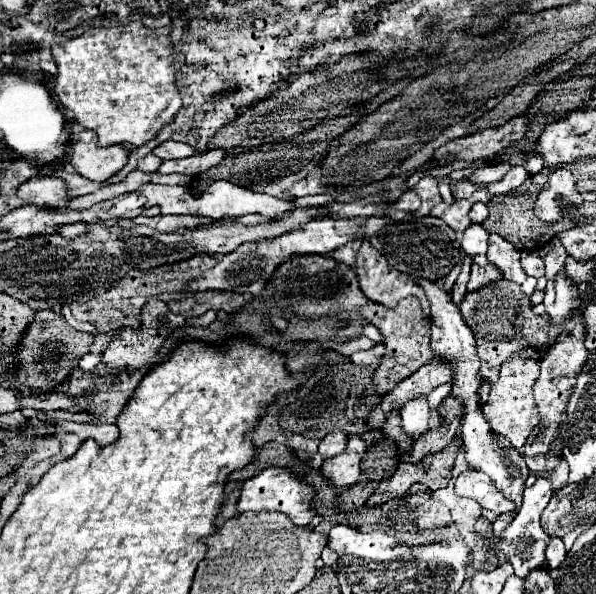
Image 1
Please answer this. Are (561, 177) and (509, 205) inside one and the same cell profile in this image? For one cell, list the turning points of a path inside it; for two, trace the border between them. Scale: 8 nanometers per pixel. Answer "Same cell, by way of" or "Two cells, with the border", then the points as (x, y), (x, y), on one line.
Two cells, with the border (553, 169), (552, 173), (547, 177), (541, 192), (535, 199), (533, 211), (535, 216), (543, 222), (565, 220)

